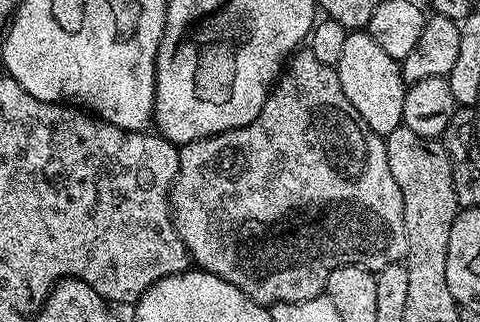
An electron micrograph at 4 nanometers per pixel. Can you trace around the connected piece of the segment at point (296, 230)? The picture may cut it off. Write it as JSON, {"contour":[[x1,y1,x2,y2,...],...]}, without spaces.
{"contour":[[300,49,291,56,285,70,272,86,261,113,248,127,210,135,207,139,194,139,179,147,179,172,171,185,171,220,185,249,191,254,192,264,198,270,213,273,229,281,229,285,237,285,237,289,241,289,250,299,264,305,309,301,326,292,329,273,333,269,365,267,368,271,377,273,400,262,407,254,403,198,389,169,384,136,373,133,373,129,369,129,369,125,361,121,361,113,357,113,353,105,349,105,345,89,341,89,338,70,325,65,325,61,317,61,317,57,313,57,309,49]]}

